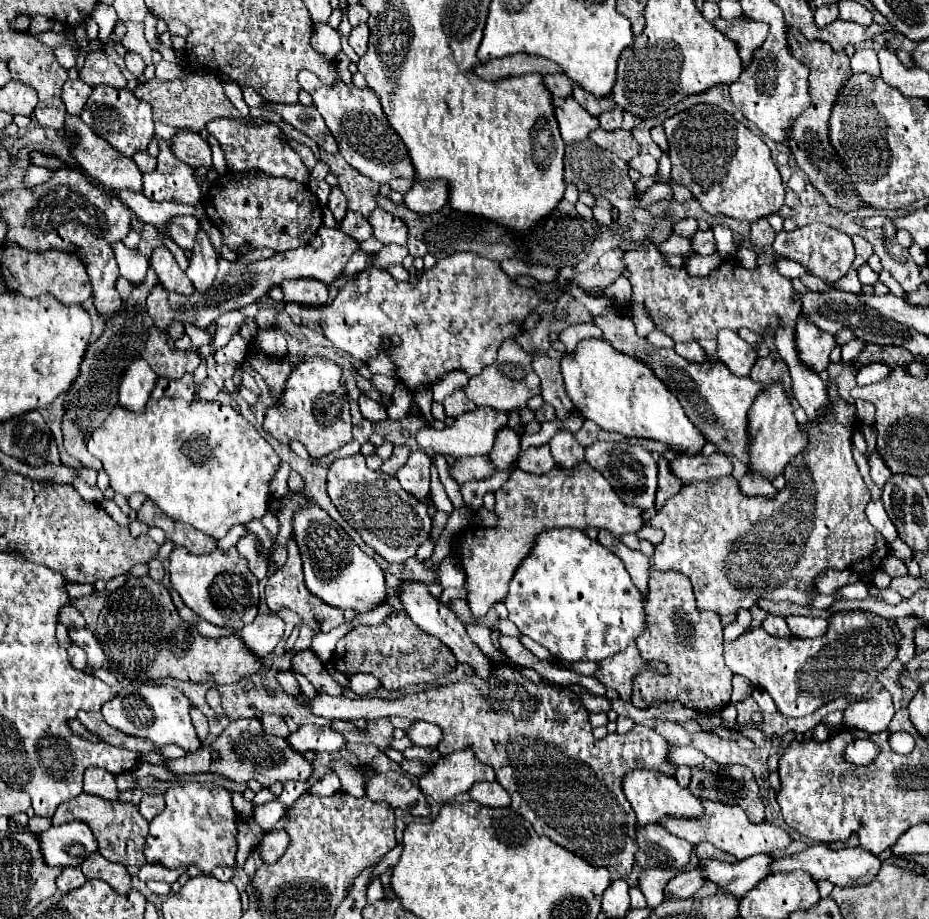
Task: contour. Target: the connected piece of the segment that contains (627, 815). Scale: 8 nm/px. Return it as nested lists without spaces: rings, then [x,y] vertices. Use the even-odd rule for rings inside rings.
[[[500,666],[498,672],[494,672],[492,676],[496,678],[482,680],[482,682],[478,676],[470,676],[456,684],[410,694],[398,700],[384,700],[384,698],[370,698],[370,696],[334,698],[318,692],[314,698],[306,698],[304,692],[292,698],[298,706],[324,718],[340,718],[340,720],[354,722],[354,720],[376,720],[382,716],[404,716],[412,720],[426,720],[438,724],[444,730],[444,736],[438,746],[440,754],[446,756],[454,750],[464,750],[466,746],[472,746],[476,758],[496,770],[496,780],[512,798],[512,810],[522,814],[534,826],[536,834],[548,836],[550,840],[578,854],[592,866],[606,866],[620,872],[630,872],[634,864],[634,854],[638,850],[636,814],[630,802],[626,800],[626,796],[622,794],[622,778],[626,772],[634,768],[648,768],[674,776],[676,766],[672,766],[666,760],[666,750],[668,750],[666,740],[644,724],[636,724],[628,734],[608,734],[606,738],[596,740],[588,724],[588,712],[572,692],[558,690],[556,684],[550,684],[546,680],[544,686],[536,686],[506,666]],[[492,700],[534,700],[536,706],[532,710],[522,708],[520,716],[516,716],[512,710],[506,708],[496,710],[492,706]]]

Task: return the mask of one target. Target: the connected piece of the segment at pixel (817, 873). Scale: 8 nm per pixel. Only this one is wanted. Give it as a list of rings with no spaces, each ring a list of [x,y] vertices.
[[[818,844],[818,846],[810,846],[804,852],[798,852],[794,856],[776,858],[776,862],[772,864],[772,872],[804,870],[814,880],[830,880],[836,886],[864,886],[876,878],[876,874],[880,872],[880,866],[882,866],[882,860],[876,854],[872,854],[860,846],[830,850],[826,844]]]

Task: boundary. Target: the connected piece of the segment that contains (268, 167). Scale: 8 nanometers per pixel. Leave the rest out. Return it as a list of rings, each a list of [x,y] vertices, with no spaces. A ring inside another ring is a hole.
[[[216,118],[216,120],[208,122],[206,128],[210,128],[212,136],[224,148],[224,152],[228,156],[228,168],[232,172],[260,170],[270,176],[282,176],[282,178],[296,180],[300,184],[308,184],[312,178],[310,170],[302,162],[300,154],[286,142],[286,138],[280,134],[278,128],[256,128],[256,126],[236,122],[234,118]]]

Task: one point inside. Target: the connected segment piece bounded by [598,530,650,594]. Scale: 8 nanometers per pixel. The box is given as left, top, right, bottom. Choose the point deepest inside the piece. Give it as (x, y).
(637, 564)

